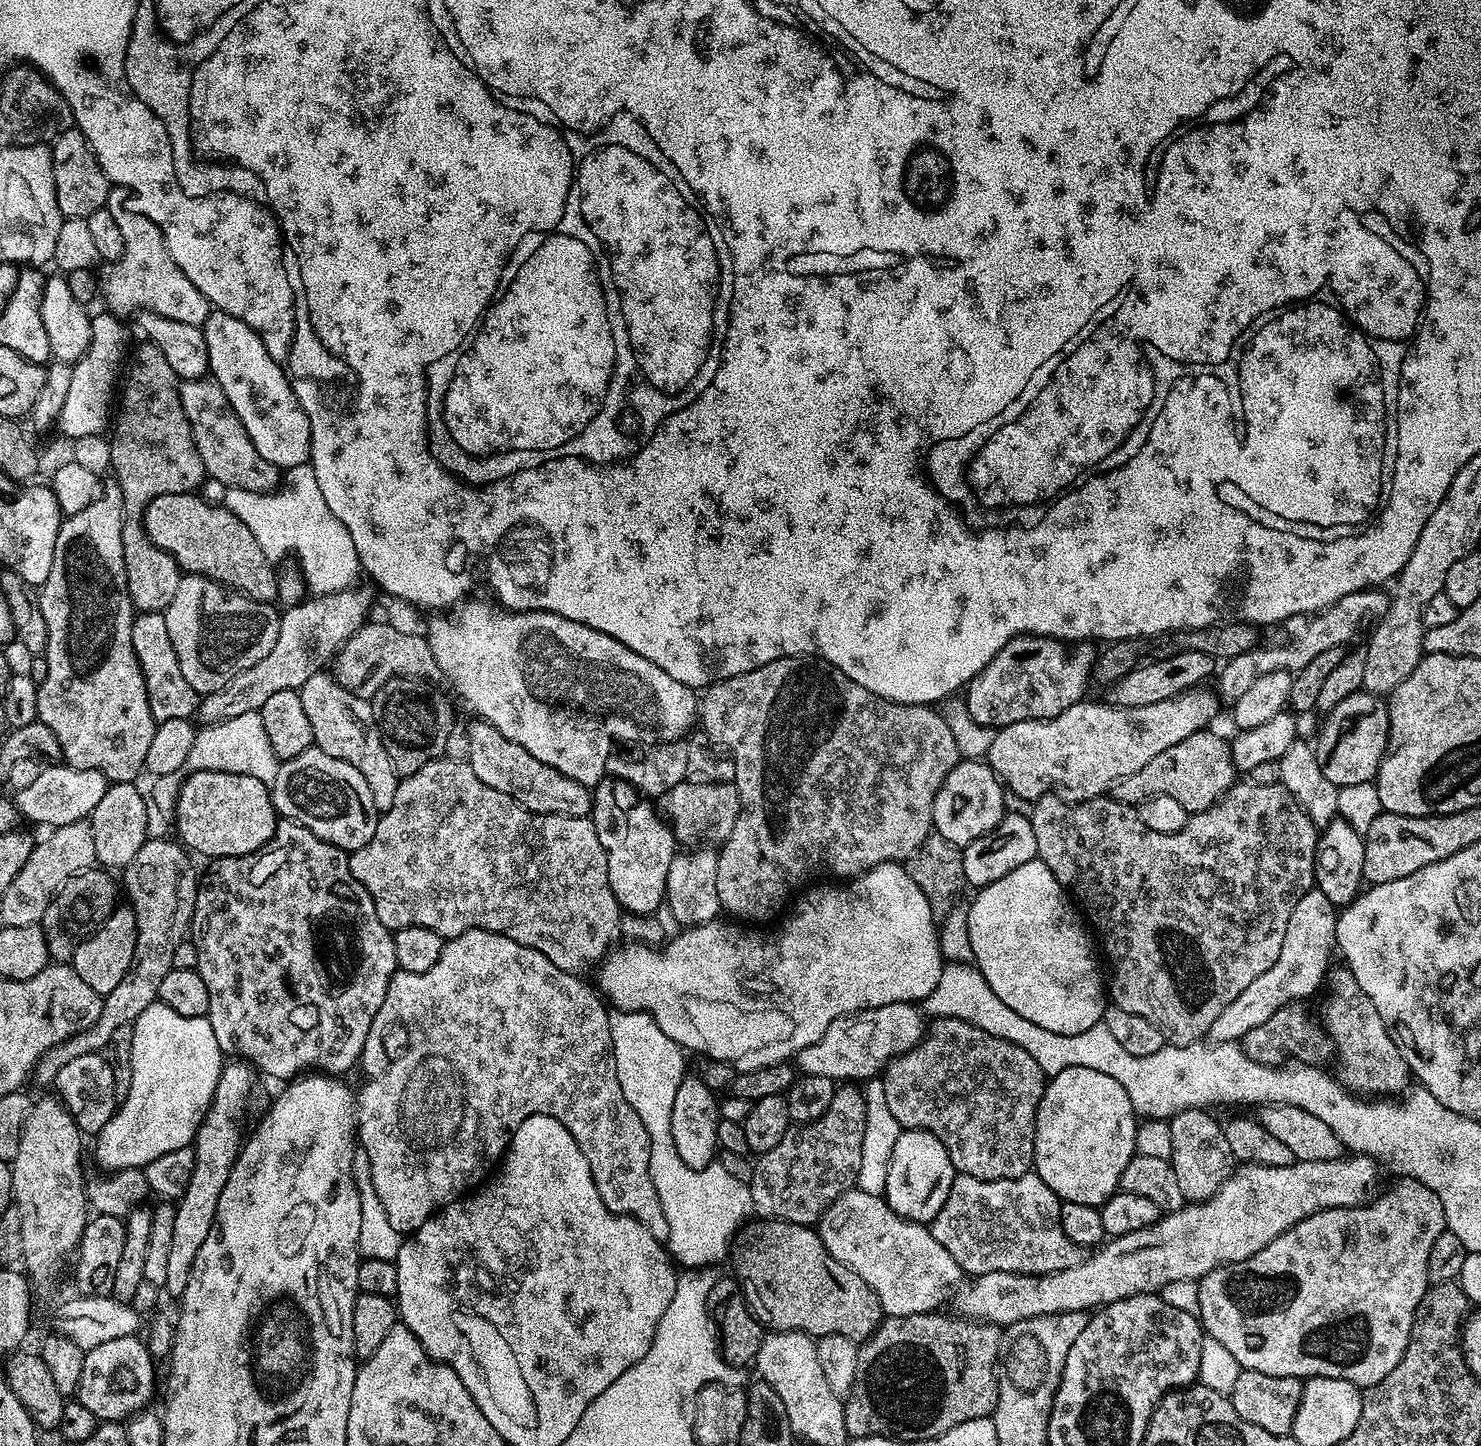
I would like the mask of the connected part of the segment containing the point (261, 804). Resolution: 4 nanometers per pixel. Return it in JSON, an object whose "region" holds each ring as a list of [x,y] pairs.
{"region":[[[193,772],[183,777],[180,793],[176,799],[175,835],[179,843],[193,853],[201,852],[207,858],[217,856],[245,856],[257,852],[270,838],[276,829],[278,813],[272,805],[272,794],[269,785],[250,778],[250,774],[230,774],[229,772]]]}

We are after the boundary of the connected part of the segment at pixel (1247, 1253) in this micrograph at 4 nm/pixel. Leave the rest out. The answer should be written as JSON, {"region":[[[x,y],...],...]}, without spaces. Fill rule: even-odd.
{"region":[[[1341,1154],[1337,1160],[1298,1160],[1284,1166],[1240,1164],[1209,1200],[1185,1203],[1178,1211],[1161,1215],[1149,1228],[1109,1239],[1089,1255],[1093,1255],[1089,1260],[1088,1257],[1081,1259],[1079,1264],[1066,1270],[1047,1272],[1041,1276],[1021,1272],[991,1272],[969,1279],[969,1284],[965,1283],[955,1293],[955,1311],[969,1320],[1007,1326],[1022,1322],[1026,1318],[1038,1318],[1059,1312],[1088,1312],[1143,1292],[1159,1293],[1170,1282],[1199,1282],[1206,1273],[1219,1268],[1221,1264],[1242,1262],[1258,1254],[1258,1250],[1270,1246],[1274,1238],[1278,1238],[1287,1228],[1293,1228],[1299,1220],[1310,1214],[1327,1208],[1354,1208],[1357,1204],[1365,1203],[1377,1191],[1376,1179],[1379,1178],[1380,1171],[1381,1165],[1376,1160],[1359,1154]]]}

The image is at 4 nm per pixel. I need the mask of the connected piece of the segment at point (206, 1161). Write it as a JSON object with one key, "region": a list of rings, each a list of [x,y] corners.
{"region":[[[247,1062],[225,1063],[222,1074],[218,1078],[218,1086],[214,1090],[212,1105],[208,1107],[208,1112],[196,1132],[194,1170],[190,1174],[190,1182],[186,1190],[176,1204],[174,1235],[170,1241],[164,1283],[167,1295],[169,1292],[173,1298],[183,1296],[186,1282],[190,1282],[190,1270],[194,1266],[194,1258],[198,1258],[198,1250],[202,1250],[202,1242],[206,1242],[206,1234],[210,1234],[210,1226],[216,1217],[222,1186],[226,1186],[226,1178],[230,1178],[230,1170],[234,1166],[236,1157],[240,1155],[242,1147],[240,1127],[244,1124],[244,1111],[248,1108],[248,1099],[251,1098],[252,1087],[256,1084],[255,1075],[257,1076],[257,1073],[253,1065]]]}

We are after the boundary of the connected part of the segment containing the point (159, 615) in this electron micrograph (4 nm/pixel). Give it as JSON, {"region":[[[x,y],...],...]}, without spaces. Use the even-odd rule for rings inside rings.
{"region":[[[141,612],[132,617],[132,645],[140,673],[146,686],[150,714],[157,722],[162,720],[183,720],[197,715],[201,693],[186,682],[182,675],[182,666],[178,666],[178,654],[174,654],[174,642],[166,631],[166,618],[163,612]]]}

